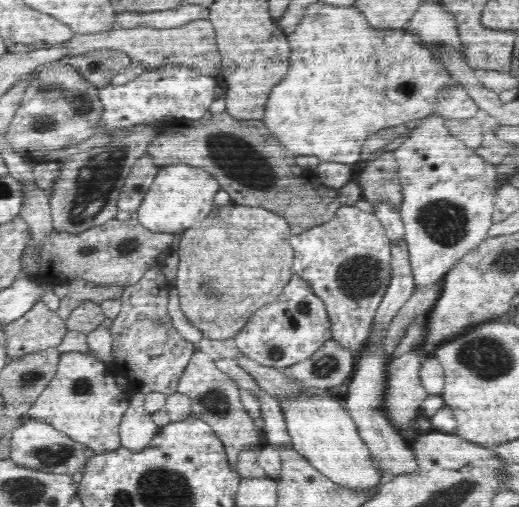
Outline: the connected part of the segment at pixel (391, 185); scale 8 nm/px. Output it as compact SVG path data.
M383 152L380 153L379 159L365 165L358 179L363 199L373 205L389 203L397 208L400 207L404 197L399 175L397 175L398 165L394 160L393 152Z

